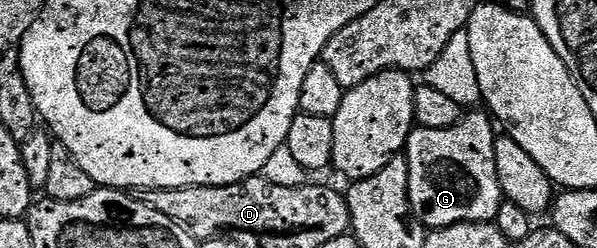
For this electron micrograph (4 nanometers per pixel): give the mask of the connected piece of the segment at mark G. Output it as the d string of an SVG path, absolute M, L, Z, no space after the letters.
M472 111L461 116L460 122L454 127L445 129L413 128L408 137L406 156L410 167L410 207L412 214L423 223L425 230L445 229L451 225L462 223L495 222L500 205L505 201L505 195L500 190L498 175L494 167L494 147L498 136L497 130L492 130L494 121L487 112Z

